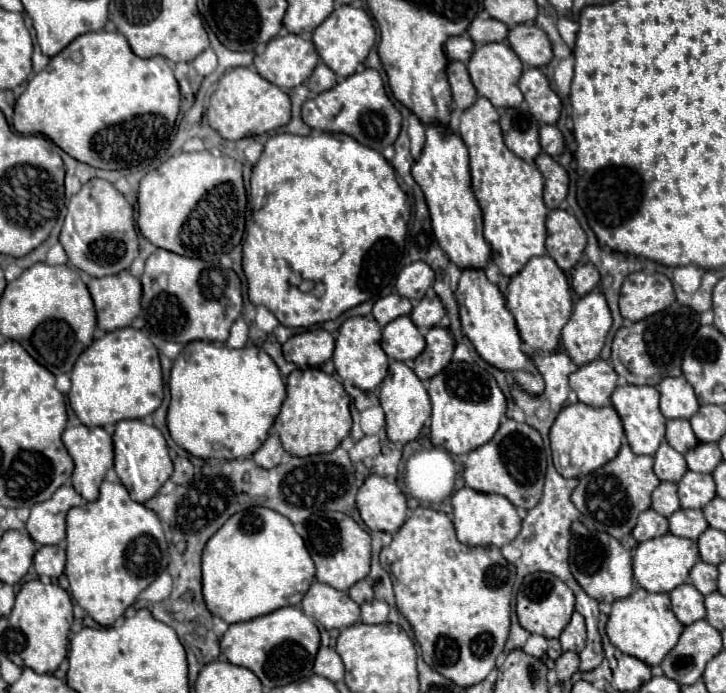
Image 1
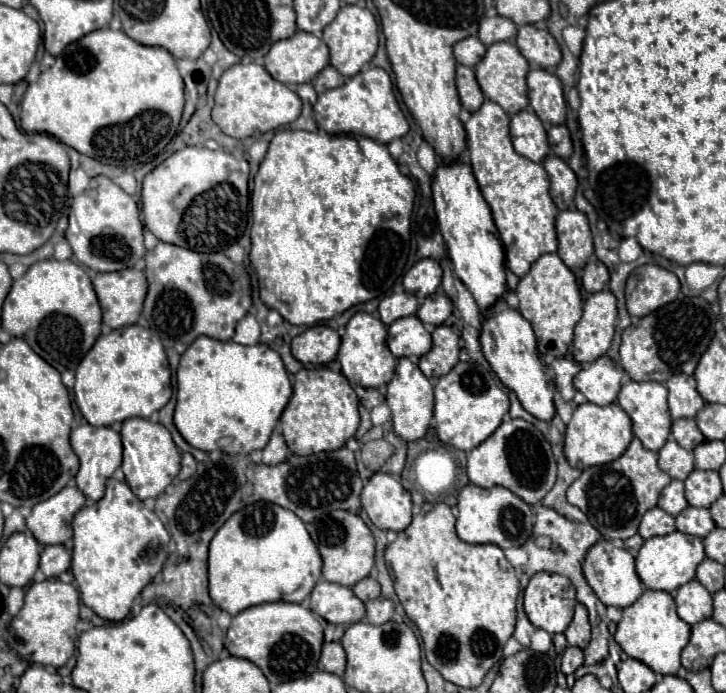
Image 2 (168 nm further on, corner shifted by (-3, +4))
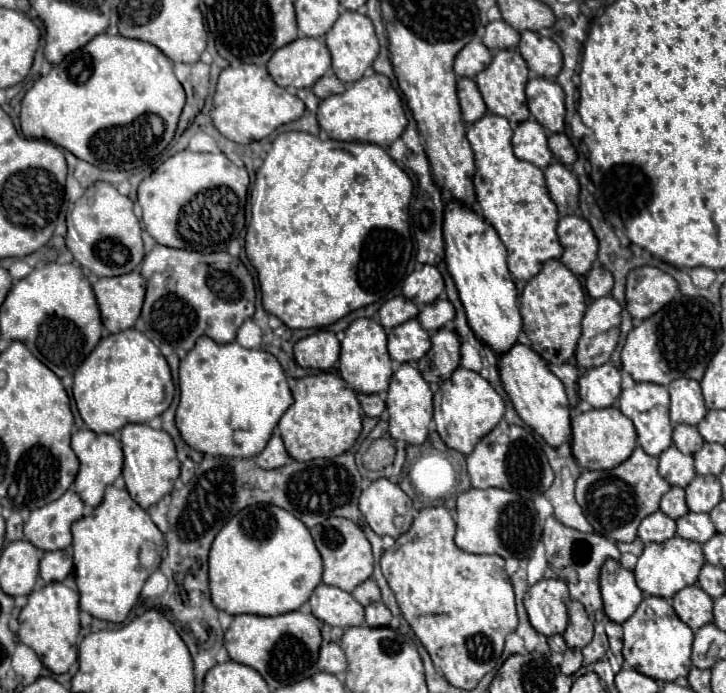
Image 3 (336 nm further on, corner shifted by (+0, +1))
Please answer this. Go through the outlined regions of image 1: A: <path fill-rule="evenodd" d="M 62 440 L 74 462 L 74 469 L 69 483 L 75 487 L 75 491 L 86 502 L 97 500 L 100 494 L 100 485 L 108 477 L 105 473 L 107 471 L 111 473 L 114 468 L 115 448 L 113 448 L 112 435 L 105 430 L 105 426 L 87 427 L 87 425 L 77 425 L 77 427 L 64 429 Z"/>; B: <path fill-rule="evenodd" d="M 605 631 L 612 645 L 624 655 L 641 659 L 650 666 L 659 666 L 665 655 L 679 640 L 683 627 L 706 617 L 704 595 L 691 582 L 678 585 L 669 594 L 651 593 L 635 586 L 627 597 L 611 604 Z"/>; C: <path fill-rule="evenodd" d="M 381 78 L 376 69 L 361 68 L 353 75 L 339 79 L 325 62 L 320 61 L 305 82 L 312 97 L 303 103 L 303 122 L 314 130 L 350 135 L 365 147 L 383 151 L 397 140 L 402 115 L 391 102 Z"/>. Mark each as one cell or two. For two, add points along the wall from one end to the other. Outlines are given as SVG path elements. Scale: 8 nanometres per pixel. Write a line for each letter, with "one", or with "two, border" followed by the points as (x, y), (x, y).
A: one
B: two, border (669, 594), (670, 609), (683, 626)
C: two, border (339, 79), (333, 86), (312, 97)

